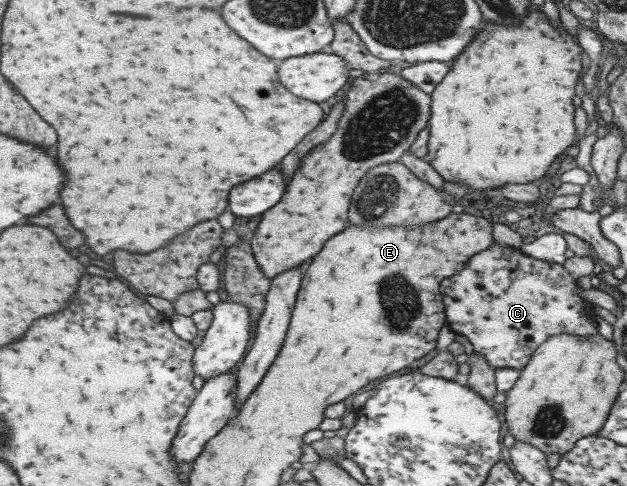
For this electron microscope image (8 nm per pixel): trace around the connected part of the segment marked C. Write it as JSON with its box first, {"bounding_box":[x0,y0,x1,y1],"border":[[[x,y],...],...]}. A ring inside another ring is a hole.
{"bounding_box":[441,240,598,371],"border":[[[493,240],[492,243],[490,243],[490,247],[486,248],[484,251],[478,252],[473,258],[470,258],[469,262],[466,263],[466,266],[462,267],[462,270],[460,270],[458,274],[446,277],[441,283],[441,292],[442,296],[444,296],[444,302],[446,305],[446,319],[449,320],[447,327],[454,334],[464,336],[464,338],[466,338],[466,340],[472,345],[473,354],[482,356],[482,358],[486,360],[488,366],[491,366],[493,369],[514,368],[518,371],[521,371],[522,368],[526,366],[526,363],[530,360],[530,355],[536,350],[536,347],[542,344],[544,340],[549,339],[550,336],[558,334],[594,336],[598,334],[598,331],[596,331],[596,325],[590,321],[592,320],[592,317],[590,317],[590,313],[588,313],[588,310],[591,310],[589,302],[574,293],[576,288],[576,279],[572,278],[561,264],[528,257],[516,248],[508,247],[508,245],[500,244]]]}

